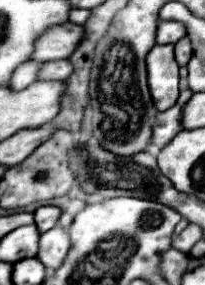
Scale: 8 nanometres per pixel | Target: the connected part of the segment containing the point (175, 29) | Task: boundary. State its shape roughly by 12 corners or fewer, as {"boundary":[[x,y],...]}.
{"boundary":[[165,21],[157,29],[157,43],[177,43],[187,35],[181,21]]}

